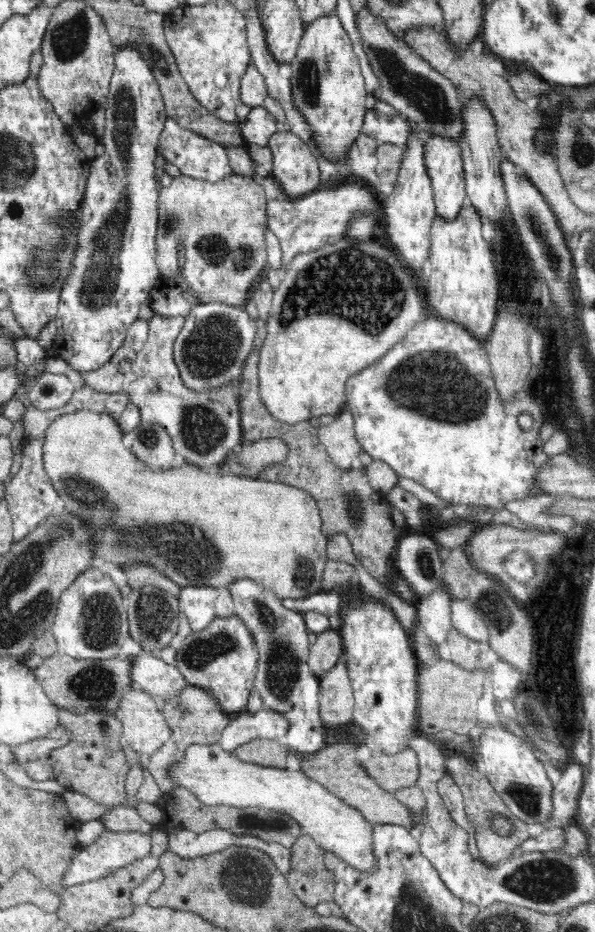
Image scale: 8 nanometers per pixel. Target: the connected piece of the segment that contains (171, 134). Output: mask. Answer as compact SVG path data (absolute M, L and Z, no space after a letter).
M168 116L158 139L157 152L160 161L174 164L180 170L180 174L184 176L191 176L208 182L218 182L218 180L226 178L228 174L233 174L232 168L228 165L228 154L222 145L212 142L191 130L182 128Z

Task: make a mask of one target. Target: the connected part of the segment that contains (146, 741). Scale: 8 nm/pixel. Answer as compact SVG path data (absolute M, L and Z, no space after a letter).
M127 690L120 699L118 717L123 726L123 741L127 746L131 746L133 752L151 757L170 738L170 729L160 705L148 691Z

